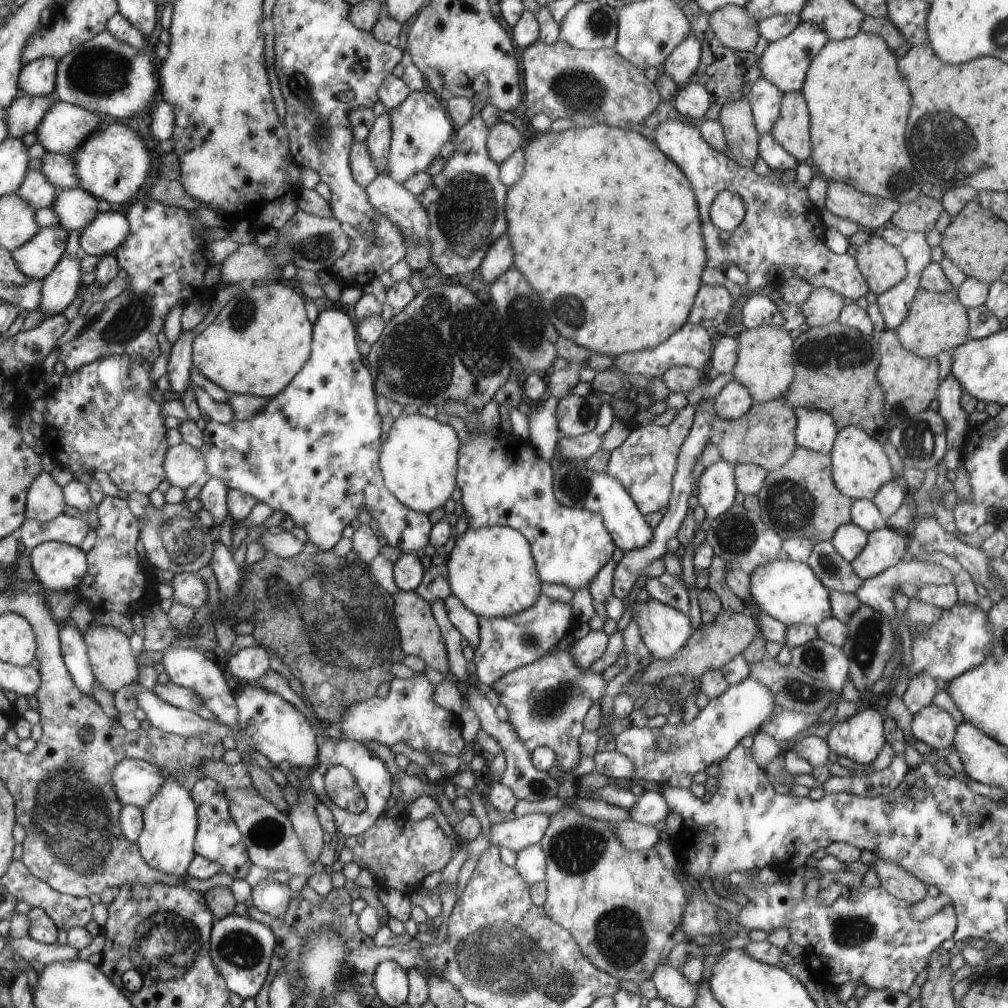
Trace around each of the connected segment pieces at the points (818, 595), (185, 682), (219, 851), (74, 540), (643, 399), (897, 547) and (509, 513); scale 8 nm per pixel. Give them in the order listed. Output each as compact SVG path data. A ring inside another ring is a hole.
M782 558L757 566L750 575L750 594L759 610L774 620L790 625L816 626L831 615L829 590L806 564Z
M172 648L160 660L164 665L164 675L174 684L191 690L201 700L201 704L210 709L217 718L228 726L237 730L238 710L237 704L228 684L224 672L216 666L216 662L208 660L200 649Z
M199 776L192 784L190 792L198 806L199 824L195 844L196 854L217 862L223 872L233 874L235 878L244 878L247 870L252 866L246 847L242 842L241 832L238 830L229 809L229 800L225 795L225 788L216 780Z
M62 513L44 522L26 518L18 533L21 545L29 552L46 541L78 546L90 529L85 517L76 518Z
M640 393L633 402L637 411L634 421L628 423L630 434L620 447L610 452L605 473L621 482L633 498L638 510L643 515L647 515L668 506L674 473L677 469L677 458L682 443L692 428L695 410L688 405L679 410L675 420L670 425L658 426L646 420L647 410L652 406L652 404L648 404L650 398L646 394Z
M884 527L872 531L868 533L867 545L851 562L853 571L862 580L878 576L887 568L902 561L907 548L907 540L892 528Z
M500 426L492 430L486 430L484 432L477 432L471 430L472 438L468 438L465 444L462 444L460 450L459 469L457 470L457 485L462 491L461 501L464 506L467 523L472 528L478 527L489 527L492 525L502 525L507 527L512 527L514 530L519 530L522 536L526 537L526 540L530 543L531 551L535 560L536 570L538 571L539 577L542 581L546 581L550 584L561 584L569 586L573 592L579 588L588 587L592 582L593 578L596 576L598 571L612 558L612 553L617 546L614 544L613 538L610 533L606 530L605 524L603 523L603 518L594 511L588 509L570 509L556 498L553 491L553 475L550 463L540 457L537 452L529 445L527 440L520 440L514 437L512 432L507 437L500 437Z

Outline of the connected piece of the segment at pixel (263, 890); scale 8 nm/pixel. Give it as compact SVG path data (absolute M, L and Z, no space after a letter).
M262 879L251 889L253 906L258 912L270 917L285 915L290 899L293 898L293 891L288 885L270 879Z

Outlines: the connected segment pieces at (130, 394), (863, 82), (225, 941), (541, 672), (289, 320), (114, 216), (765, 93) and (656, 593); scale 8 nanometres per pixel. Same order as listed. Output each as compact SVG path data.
M114 355L84 365L71 375L62 375L58 388L47 392L46 408L43 410L43 434L46 454L54 464L67 468L72 473L88 472L93 475L102 470L110 480L124 492L138 491L150 494L165 479L164 460L168 452L166 426L160 414L158 402L154 402L148 392L152 382L148 378L150 363L142 357Z
M860 31L852 38L842 39L841 41L828 41L822 50L818 51L818 54L812 59L808 70L806 71L806 78L804 84L799 90L802 96L805 98L807 109L810 117L810 138L811 138L811 158L812 162L816 164L816 168L828 178L829 181L839 182L847 184L858 192L872 195L878 198L890 199L898 201L900 204L908 204L914 202L921 192L921 184L923 178L915 170L914 163L910 154L908 154L908 148L906 148L906 138L904 138L904 132L906 132L906 118L908 118L908 110L910 110L910 102L912 100L910 89L902 78L900 71L898 70L898 60L895 54L889 49L887 42L878 35L871 35Z
M232 913L216 920L211 928L209 956L218 972L224 977L228 990L238 994L243 1000L254 998L262 990L268 978L268 967L274 948L276 937L273 930L268 925L244 915Z
M568 646L514 669L491 688L497 692L499 704L508 709L508 722L515 728L525 749L532 754L538 746L548 746L556 754L554 766L572 772L582 757L578 739L584 731L584 716L594 702L599 702L606 683L602 673L575 665L572 647Z
M256 283L241 288L221 310L216 319L192 343L194 370L218 384L227 393L254 395L271 399L281 393L307 364L312 356L312 324L306 318L304 298L290 286L273 283Z
M100 211L79 231L81 253L97 257L116 253L129 234L129 222L122 213Z
M760 77L746 94L752 109L754 124L759 136L769 133L778 120L781 102L785 94Z
M663 573L649 581L647 586L650 598L660 601L673 609L679 610L682 614L690 614L690 603L688 589L674 576Z

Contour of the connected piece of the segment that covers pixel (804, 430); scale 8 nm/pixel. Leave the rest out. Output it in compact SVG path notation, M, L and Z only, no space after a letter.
M795 408L797 427L795 437L798 447L828 454L839 428L826 410Z

